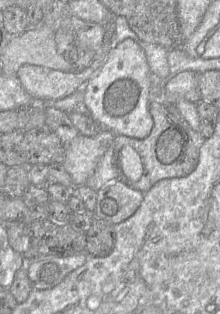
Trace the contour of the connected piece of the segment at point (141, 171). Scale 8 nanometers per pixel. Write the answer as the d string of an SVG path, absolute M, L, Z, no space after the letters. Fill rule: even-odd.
M162 98L151 99L149 112L153 117L153 128L149 136L144 139L115 136L117 180L143 193L149 191L160 180L190 175L198 165L200 149L184 126L169 112Z

